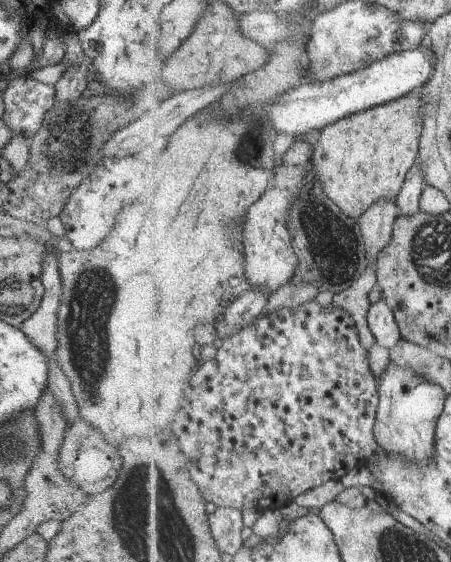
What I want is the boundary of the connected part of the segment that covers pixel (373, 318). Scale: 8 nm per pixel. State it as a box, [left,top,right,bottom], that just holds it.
[368,297,402,349]

